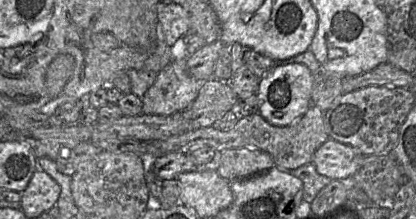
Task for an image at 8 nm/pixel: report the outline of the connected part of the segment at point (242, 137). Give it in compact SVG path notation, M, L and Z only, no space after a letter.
M312 105L307 112L296 122L288 126L275 126L264 119L261 114L254 113L242 117L235 126L223 131L213 126L186 130L164 140L151 141L154 154L170 152L189 153L196 146L209 146L215 151L223 151L232 148L256 148L269 153L276 166L281 169L294 170L313 161L316 150L329 139L326 132L324 111Z

